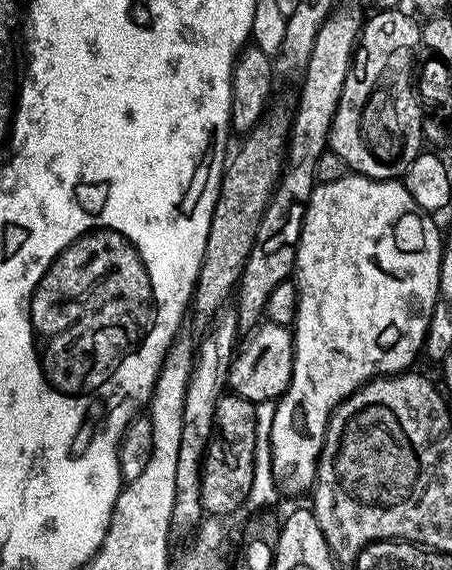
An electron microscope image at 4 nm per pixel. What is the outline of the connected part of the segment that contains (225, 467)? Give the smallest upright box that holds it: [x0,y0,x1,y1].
[201,395,257,519]

